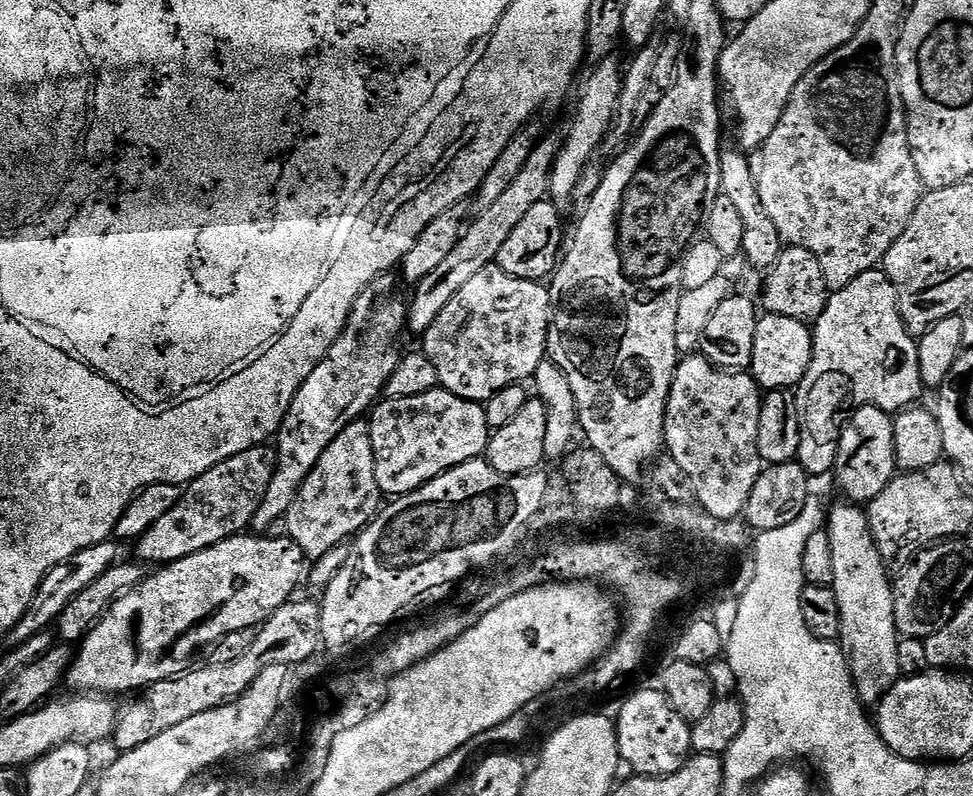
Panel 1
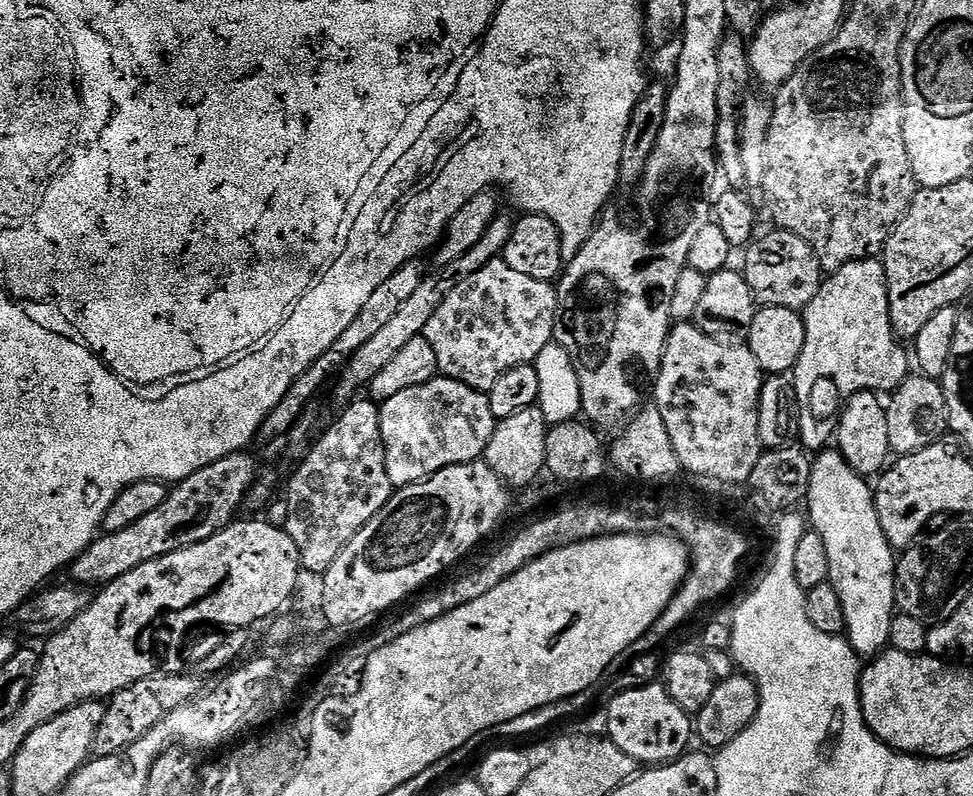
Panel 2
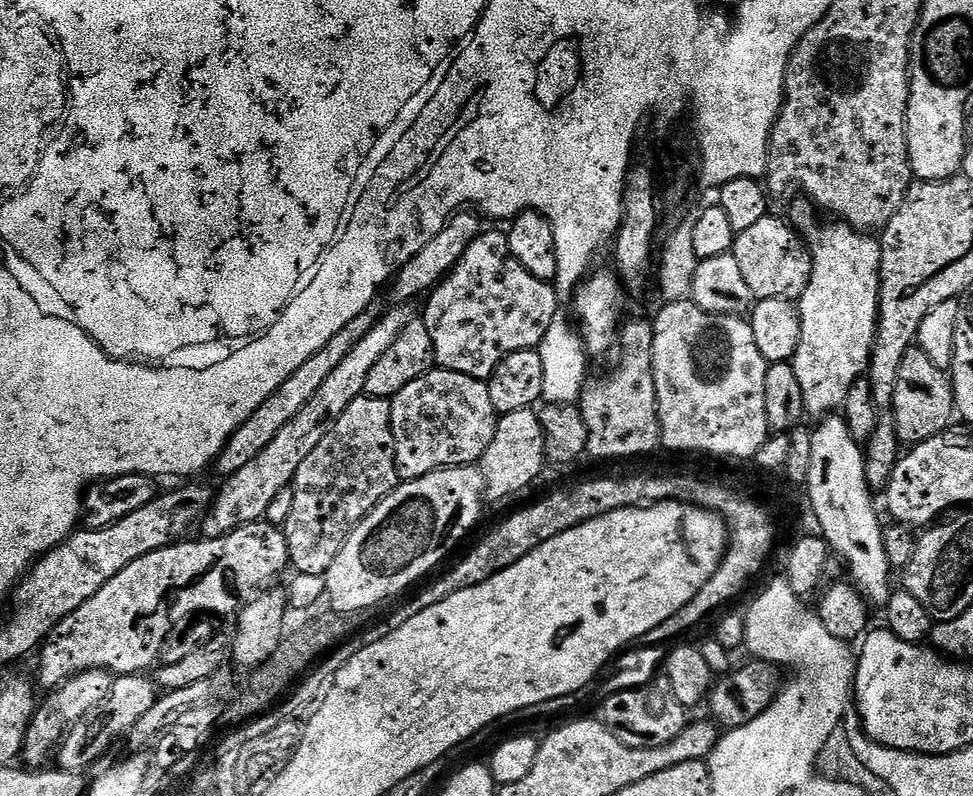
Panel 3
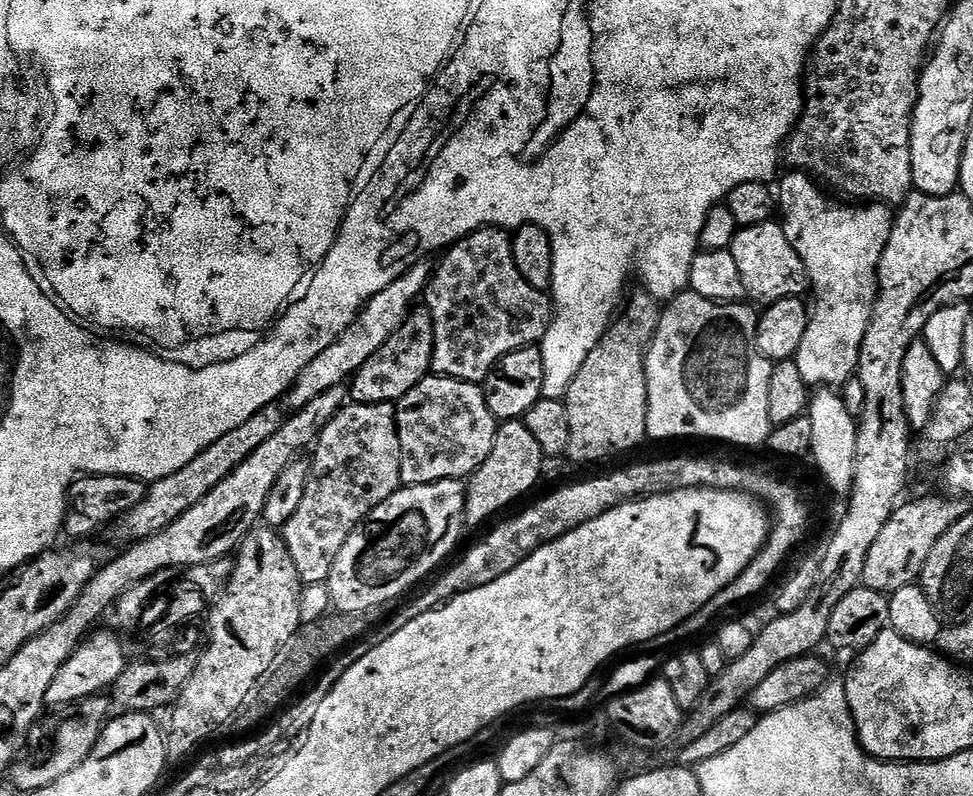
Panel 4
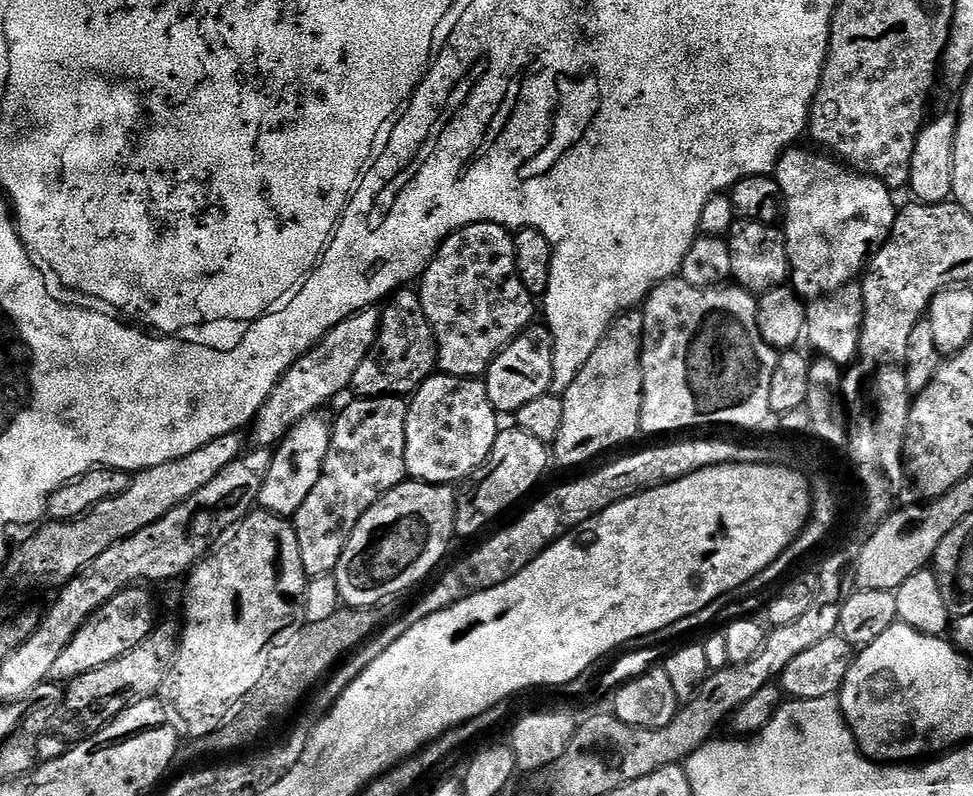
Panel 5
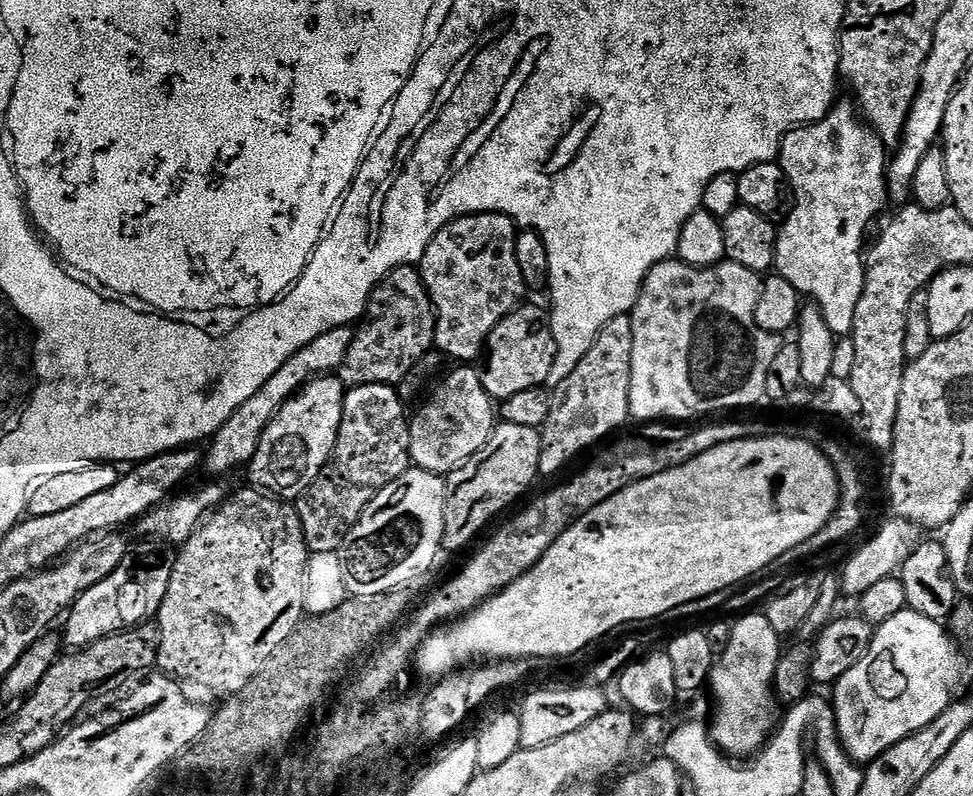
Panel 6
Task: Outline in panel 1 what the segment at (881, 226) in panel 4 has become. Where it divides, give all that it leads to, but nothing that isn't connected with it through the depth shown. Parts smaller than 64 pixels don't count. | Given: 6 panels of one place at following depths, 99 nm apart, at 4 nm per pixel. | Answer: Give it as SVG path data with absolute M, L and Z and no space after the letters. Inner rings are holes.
M873 270L871 272L864 272L858 278L854 278L844 288L835 289L829 295L826 302L826 310L822 310L822 314L817 318L814 327L812 328L812 357L810 358L810 366L806 370L806 374L802 378L802 382L796 385L794 391L796 394L796 401L798 402L798 422L800 423L800 455L798 457L799 464L807 470L809 477L816 478L816 476L824 476L833 471L836 466L836 451L840 445L840 430L841 425L836 424L836 415L839 412L843 414L851 413L858 408L865 408L866 406L874 406L880 408L889 414L903 412L906 408L911 408L917 403L916 400L922 393L924 383L920 377L918 370L918 350L916 349L917 341L906 330L906 326L900 317L900 307L898 306L898 298L894 286L890 282L890 278L883 270Z

